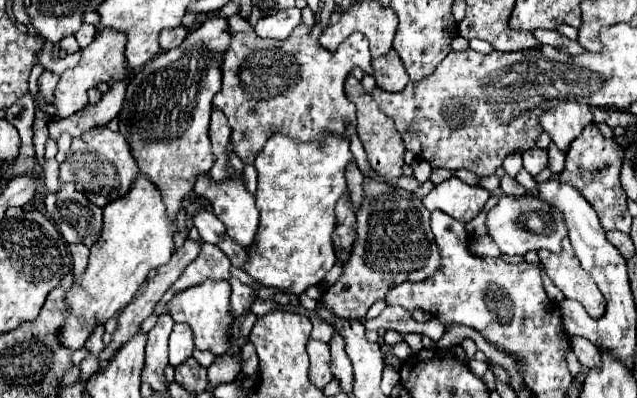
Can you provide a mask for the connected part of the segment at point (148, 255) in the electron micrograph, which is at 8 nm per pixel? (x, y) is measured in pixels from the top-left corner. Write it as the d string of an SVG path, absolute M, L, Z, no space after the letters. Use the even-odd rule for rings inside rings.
M139 175L135 185L129 189L129 193L125 197L121 197L119 201L111 201L103 209L103 229L101 229L99 239L91 247L89 265L81 273L81 277L77 277L73 281L73 287L65 295L69 315L63 323L63 327L59 329L59 343L73 351L81 349L85 345L85 341L91 337L93 329L99 323L107 323L117 311L121 311L133 299L139 285L147 279L149 271L165 265L171 259L171 253L173 253L173 233L171 233L159 191L155 191L155 185L151 185L151 181L147 181L147 177Z

